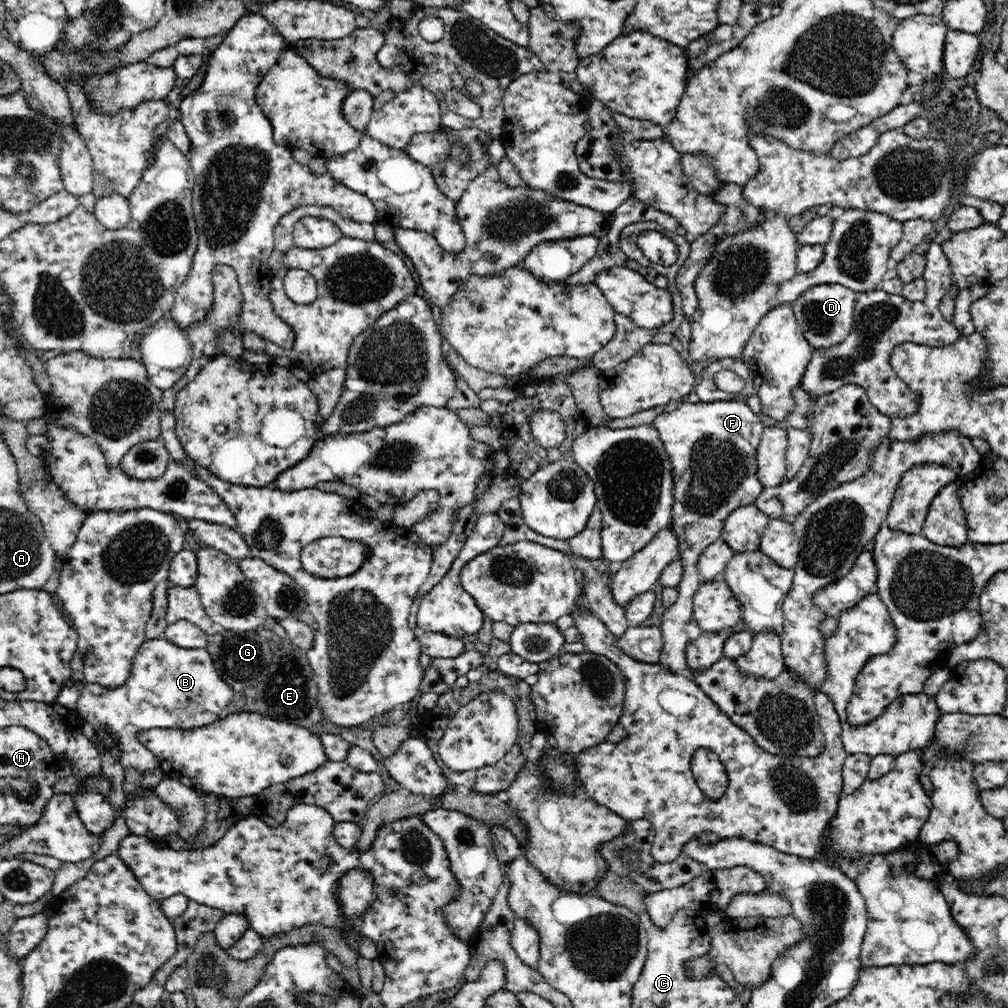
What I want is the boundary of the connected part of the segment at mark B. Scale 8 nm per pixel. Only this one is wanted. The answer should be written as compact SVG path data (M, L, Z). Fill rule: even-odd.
M166 638L147 640L141 645L133 659L132 669L126 683L116 688L106 688L100 683L85 683L82 693L79 694L76 712L83 716L84 721L92 724L106 752L113 756L122 768L135 770L139 776L146 776L154 770L159 770L160 763L136 738L135 735L140 730L150 728L197 729L228 716L226 706L232 702L234 692L216 674L210 656L205 648L180 648Z

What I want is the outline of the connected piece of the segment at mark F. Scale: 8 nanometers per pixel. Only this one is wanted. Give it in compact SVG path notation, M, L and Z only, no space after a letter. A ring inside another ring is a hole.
M715 399L712 402L702 402L699 401L697 403L683 403L679 408L672 412L661 413L654 420L653 425L660 433L660 437L662 438L665 448L667 448L667 452L670 455L670 459L672 459L672 464L675 466L674 470L674 504L673 504L673 512L672 512L672 520L671 525L669 526L674 534L677 536L678 541L678 550L679 550L679 561L682 565L682 576L680 582L677 584L677 589L679 590L680 596L677 598L677 601L674 602L673 605L670 605L669 608L666 608L666 612L664 612L664 617L661 622L661 633L663 636L663 650L659 659L658 664L662 666L662 668L666 668L669 672L673 674L686 674L688 671L688 666L686 663L686 646L688 646L688 636L686 635L686 626L690 624L690 621L693 616L693 598L696 594L696 591L700 588L700 573L697 569L698 560L700 558L700 554L702 554L702 550L706 548L706 546L710 546L712 542L716 542L718 538L721 536L721 530L723 529L726 517L730 514L735 507L738 506L746 506L748 503L756 503L757 498L760 496L763 484L759 481L757 475L757 447L759 446L759 439L761 438L761 434L763 433L763 428L765 427L767 420L758 413L754 413L752 409L745 403L744 399Z

